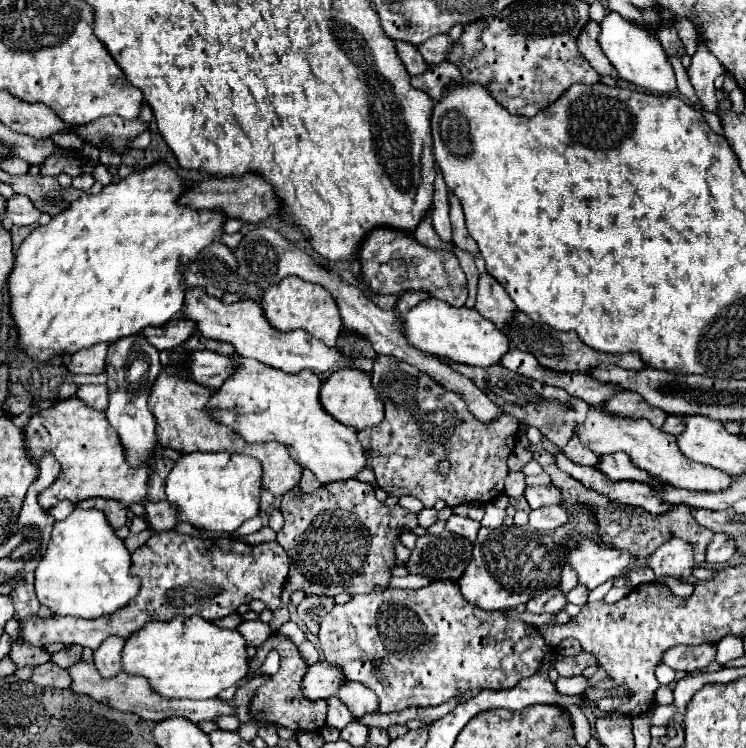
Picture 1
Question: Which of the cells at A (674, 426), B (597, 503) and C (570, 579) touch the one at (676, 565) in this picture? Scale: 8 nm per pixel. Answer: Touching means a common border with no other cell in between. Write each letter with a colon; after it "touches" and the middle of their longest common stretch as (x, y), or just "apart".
A: apart
B: touches (680, 539)
C: apart

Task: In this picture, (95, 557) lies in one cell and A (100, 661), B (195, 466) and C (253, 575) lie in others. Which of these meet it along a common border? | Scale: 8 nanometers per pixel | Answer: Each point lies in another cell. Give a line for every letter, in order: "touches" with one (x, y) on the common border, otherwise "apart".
A: apart
B: apart
C: touches (118, 610)

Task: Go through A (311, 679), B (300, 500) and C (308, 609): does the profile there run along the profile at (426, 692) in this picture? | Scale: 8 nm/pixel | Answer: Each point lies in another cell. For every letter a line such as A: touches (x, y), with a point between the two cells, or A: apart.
A: touches (338, 667)
B: touches (363, 593)
C: touches (323, 617)

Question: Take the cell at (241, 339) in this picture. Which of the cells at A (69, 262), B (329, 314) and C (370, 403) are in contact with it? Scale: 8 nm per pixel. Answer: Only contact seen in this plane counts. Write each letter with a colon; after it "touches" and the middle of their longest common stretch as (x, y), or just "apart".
A: touches (183, 300)
B: touches (292, 330)
C: touches (358, 370)

